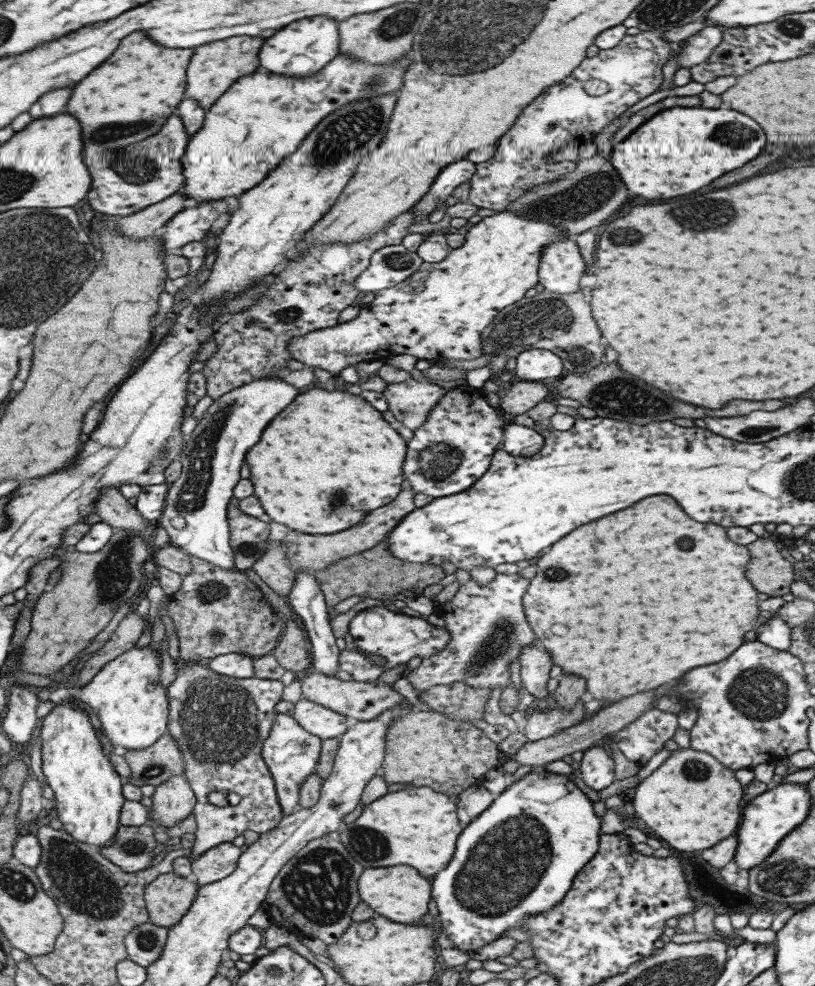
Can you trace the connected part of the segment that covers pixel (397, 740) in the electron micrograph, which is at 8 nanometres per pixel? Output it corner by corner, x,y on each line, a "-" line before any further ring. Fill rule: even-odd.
435,711
405,712
393,720
387,732
385,732
385,752
381,764
381,775
386,784
407,784
410,787
429,787
435,792
447,795
453,800
458,794
469,786
483,781
483,774
491,768
501,766
505,760
505,754
498,749
498,745
492,743
483,730
465,721
456,721
445,717

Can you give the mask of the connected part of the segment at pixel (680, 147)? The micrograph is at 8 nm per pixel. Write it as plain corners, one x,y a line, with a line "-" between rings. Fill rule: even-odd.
669,108
647,119
623,142
615,142
609,162
627,190
647,200
691,194
715,178
741,168
765,146
761,128
741,112
709,108

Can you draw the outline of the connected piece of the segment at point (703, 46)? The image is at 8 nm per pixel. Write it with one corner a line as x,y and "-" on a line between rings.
707,24
695,34
686,38
683,43
669,43
671,46
671,56
675,56
679,68
691,68
695,64
701,64
709,58
711,50
715,48
721,40
721,35
725,26
713,26

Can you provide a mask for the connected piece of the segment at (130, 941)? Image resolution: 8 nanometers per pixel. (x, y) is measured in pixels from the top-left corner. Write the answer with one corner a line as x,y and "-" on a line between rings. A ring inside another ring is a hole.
145,922
136,926
124,937
126,958
147,968
157,960
166,944
168,929

